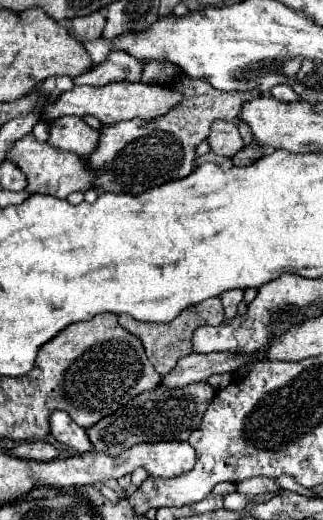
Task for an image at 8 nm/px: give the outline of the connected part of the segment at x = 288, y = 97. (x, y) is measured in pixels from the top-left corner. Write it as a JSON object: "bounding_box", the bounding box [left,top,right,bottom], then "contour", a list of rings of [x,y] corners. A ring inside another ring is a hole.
{"bounding_box":[271,85,299,101],"contour":[[[277,85],[277,87],[273,87],[273,89],[271,89],[271,95],[273,95],[275,99],[279,99],[279,101],[297,101],[297,99],[299,99],[297,93],[295,93],[293,89],[289,89],[287,85]]]}

